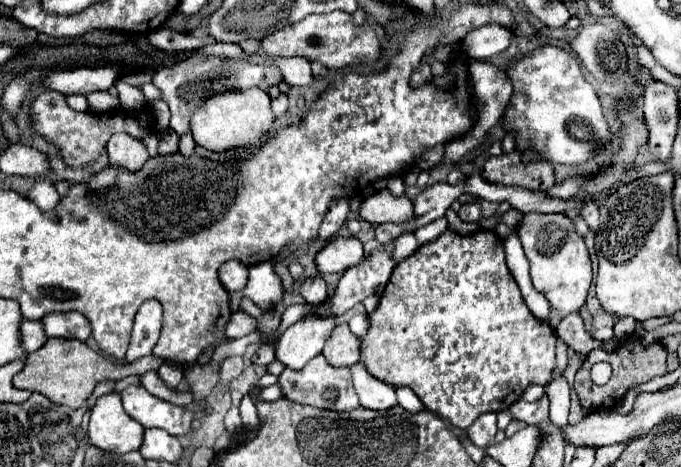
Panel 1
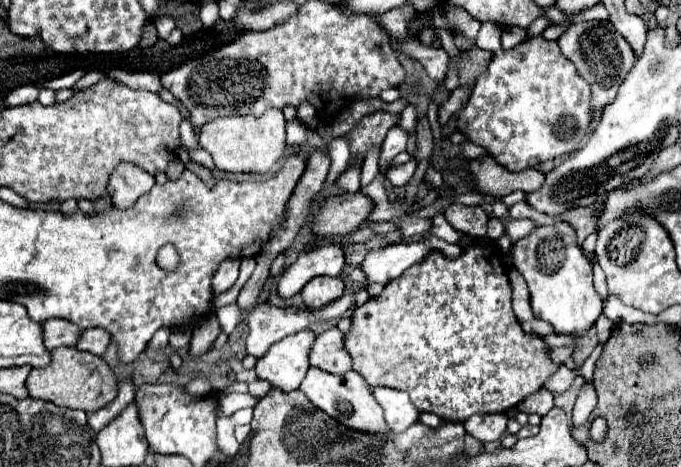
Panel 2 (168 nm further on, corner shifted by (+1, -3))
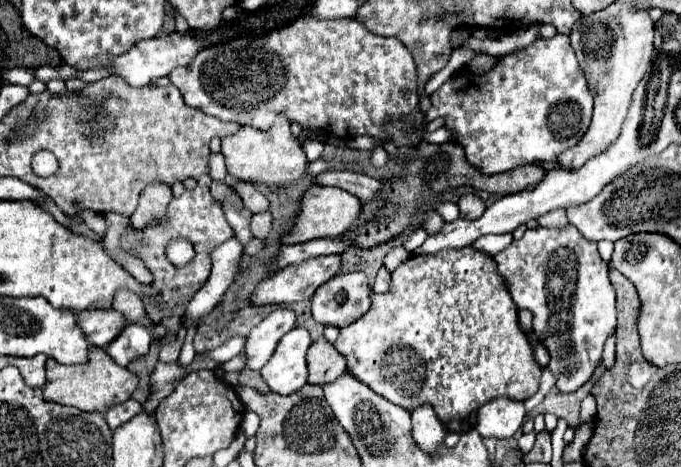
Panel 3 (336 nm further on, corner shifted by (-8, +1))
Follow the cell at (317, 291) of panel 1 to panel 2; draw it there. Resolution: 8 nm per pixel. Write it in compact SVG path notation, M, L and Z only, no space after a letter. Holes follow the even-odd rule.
M316 277L308 281L300 293L306 307L310 309L324 307L344 293L344 281L342 277Z

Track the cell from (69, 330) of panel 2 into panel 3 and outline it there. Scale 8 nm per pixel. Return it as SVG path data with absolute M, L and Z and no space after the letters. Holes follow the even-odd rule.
M93 309L93 311L79 311L77 319L89 341L97 347L107 347L127 325L127 319L117 309Z

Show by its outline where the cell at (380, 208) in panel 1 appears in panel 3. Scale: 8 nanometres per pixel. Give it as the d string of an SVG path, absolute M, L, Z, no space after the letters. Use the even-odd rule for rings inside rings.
M311 185L301 195L301 205L299 205L295 223L291 225L289 231L281 233L279 241L285 243L285 245L291 245L291 243L303 243L303 241L311 241L311 239L337 237L337 235L341 235L353 223L353 219L357 219L359 209L361 209L361 201L355 195L351 195L347 191L341 191L337 187Z

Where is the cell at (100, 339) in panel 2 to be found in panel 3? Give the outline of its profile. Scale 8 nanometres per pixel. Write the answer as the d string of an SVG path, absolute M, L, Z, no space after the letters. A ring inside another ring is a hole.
M133 323L125 327L125 331L121 331L121 335L113 343L109 343L107 353L117 365L127 367L131 361L145 357L149 353L149 345L151 345L151 331L139 323Z

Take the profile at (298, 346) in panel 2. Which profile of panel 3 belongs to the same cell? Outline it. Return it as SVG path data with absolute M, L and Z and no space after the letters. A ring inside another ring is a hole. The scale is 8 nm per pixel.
M295 327L281 337L273 357L261 367L261 377L273 393L291 395L307 383L305 353L309 345L309 333L301 327Z

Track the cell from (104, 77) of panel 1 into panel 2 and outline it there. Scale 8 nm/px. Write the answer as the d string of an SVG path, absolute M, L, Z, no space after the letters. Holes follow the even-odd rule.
M24 85L24 87L18 87L18 89L14 89L14 91L4 99L4 103L6 103L8 107L32 103L32 101L38 99L38 93L40 93L42 89L44 89L44 87L38 87L38 85Z

